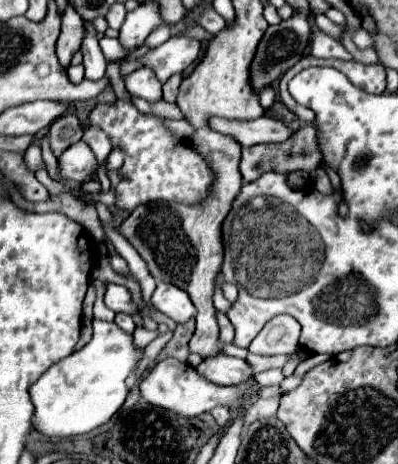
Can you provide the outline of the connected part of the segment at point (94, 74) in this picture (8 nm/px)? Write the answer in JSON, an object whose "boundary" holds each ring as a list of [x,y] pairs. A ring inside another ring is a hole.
{"boundary":[[[87,22],[87,34],[85,40],[81,44],[81,52],[83,52],[83,66],[85,66],[85,78],[87,80],[101,80],[105,76],[105,66],[107,60],[99,48],[99,42],[95,38],[95,30],[93,26]]]}

